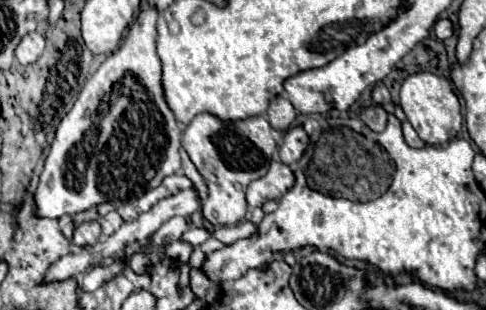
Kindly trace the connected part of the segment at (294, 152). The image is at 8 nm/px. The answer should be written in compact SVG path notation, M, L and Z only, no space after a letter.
M303 127L289 129L285 133L285 137L283 137L283 143L281 143L281 151L279 151L281 161L285 165L291 165L291 163L299 161L301 155L303 155L303 151L307 149L307 145L309 145L309 137L307 137L307 133L305 133Z

